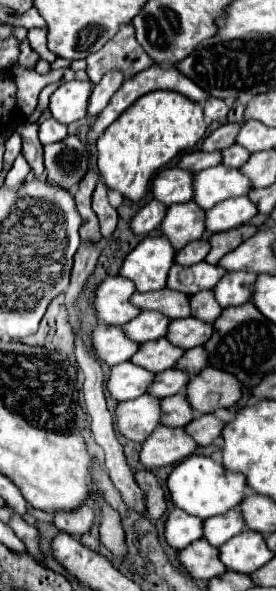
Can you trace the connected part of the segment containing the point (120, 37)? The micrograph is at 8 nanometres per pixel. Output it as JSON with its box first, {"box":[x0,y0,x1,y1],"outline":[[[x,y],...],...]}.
{"box":[86,24,154,84],"outline":[[[132,24],[120,26],[116,36],[102,50],[90,54],[86,62],[88,62],[86,74],[90,76],[92,84],[98,84],[102,76],[110,70],[118,70],[126,76],[134,76],[142,70],[148,70],[154,64],[154,60],[136,42]]]}

